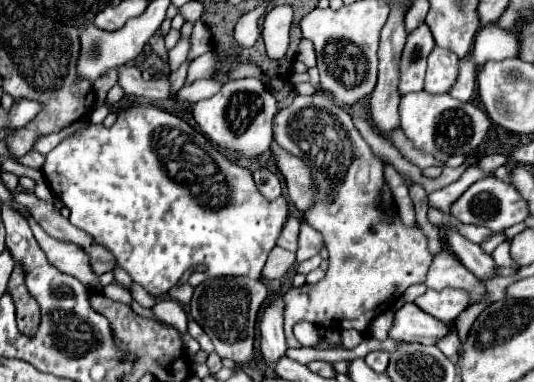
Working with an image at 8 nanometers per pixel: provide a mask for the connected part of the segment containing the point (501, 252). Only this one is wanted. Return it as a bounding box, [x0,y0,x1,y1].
[492,241,518,269]

